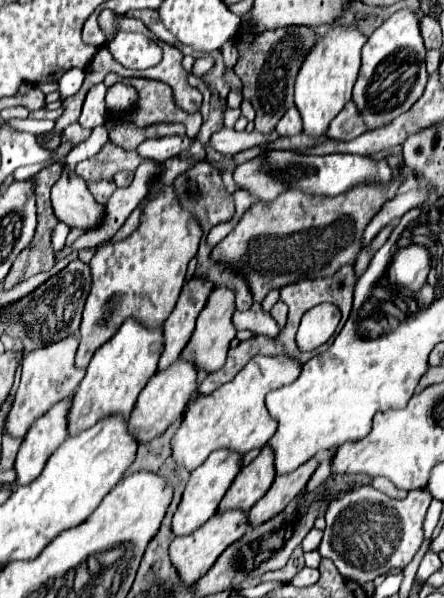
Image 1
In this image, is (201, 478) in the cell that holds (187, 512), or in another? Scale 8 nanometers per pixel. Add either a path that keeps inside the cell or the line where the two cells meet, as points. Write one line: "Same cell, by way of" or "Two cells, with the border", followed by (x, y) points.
Same cell, by way of (195, 495)

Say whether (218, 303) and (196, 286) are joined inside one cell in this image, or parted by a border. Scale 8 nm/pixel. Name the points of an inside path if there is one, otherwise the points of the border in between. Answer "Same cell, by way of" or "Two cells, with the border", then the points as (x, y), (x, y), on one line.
Two cells, with the border (180, 357), (181, 352), (189, 343), (195, 331), (196, 321), (201, 310), (205, 307), (211, 292), (214, 290)

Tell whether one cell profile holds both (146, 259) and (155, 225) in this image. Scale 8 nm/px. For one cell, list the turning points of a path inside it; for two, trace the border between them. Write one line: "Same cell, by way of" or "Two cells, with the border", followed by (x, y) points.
Same cell, by way of (150, 242)

